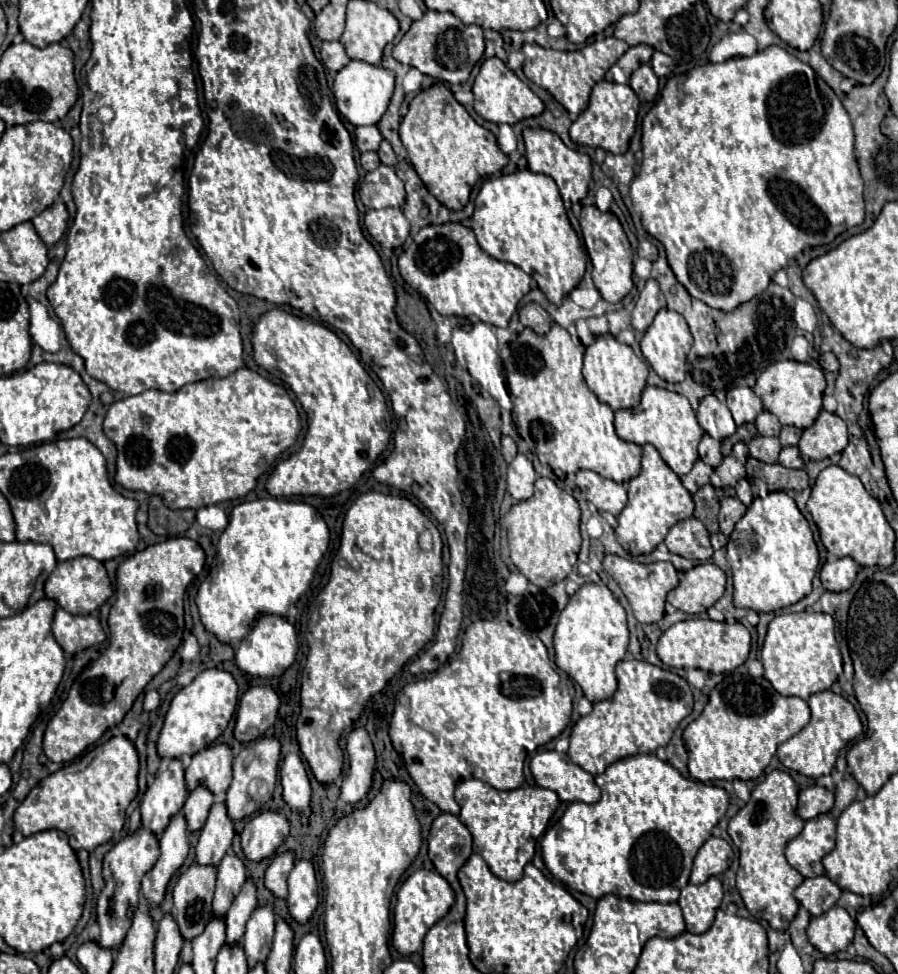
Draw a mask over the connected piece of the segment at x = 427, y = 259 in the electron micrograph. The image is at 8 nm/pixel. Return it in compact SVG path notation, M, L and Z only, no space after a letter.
M458 222L422 228L414 236L408 250L404 250L404 254L400 256L398 268L400 268L402 278L414 290L418 290L442 316L476 316L478 320L498 326L498 328L508 326L512 314L516 312L518 302L530 292L530 276L524 270L520 270L518 266L514 266L510 262L500 262L500 260L484 254L476 242L474 232Z

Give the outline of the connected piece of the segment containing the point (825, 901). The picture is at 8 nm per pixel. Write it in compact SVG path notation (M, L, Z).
M828 876L806 878L794 890L794 896L800 902L800 906L806 908L814 918L828 912L838 902L840 894L842 894L842 890Z

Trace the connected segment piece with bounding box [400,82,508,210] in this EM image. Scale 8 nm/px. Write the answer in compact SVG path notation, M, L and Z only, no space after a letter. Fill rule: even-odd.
M442 82L422 90L410 102L410 110L400 124L400 140L428 192L448 210L462 210L478 178L498 176L508 164L508 156L498 148L494 134L476 124Z

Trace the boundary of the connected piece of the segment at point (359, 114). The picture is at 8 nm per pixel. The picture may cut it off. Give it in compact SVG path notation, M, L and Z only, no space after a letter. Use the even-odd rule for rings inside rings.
M350 60L348 66L344 66L332 86L334 98L336 98L336 108L338 112L352 124L352 126L374 126L380 122L384 116L390 96L394 92L394 72L382 68L382 66L372 66L368 62L360 60Z

